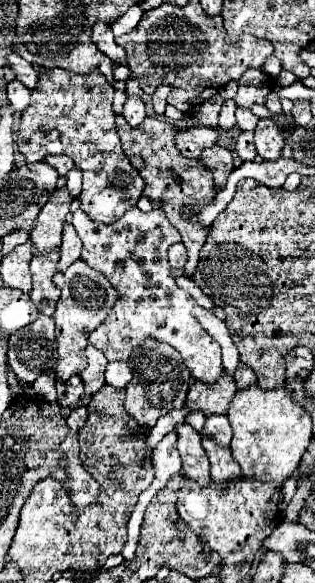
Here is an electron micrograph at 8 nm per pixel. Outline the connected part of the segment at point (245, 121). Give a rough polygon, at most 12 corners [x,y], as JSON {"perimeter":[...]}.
{"perimeter":[[236,108],[238,128],[254,130],[258,118],[250,110]]}

